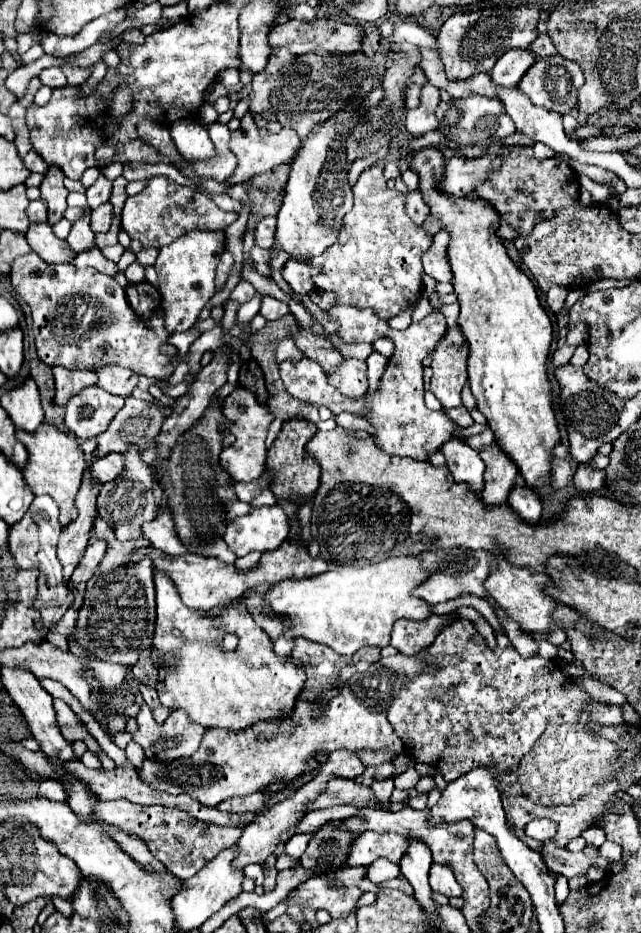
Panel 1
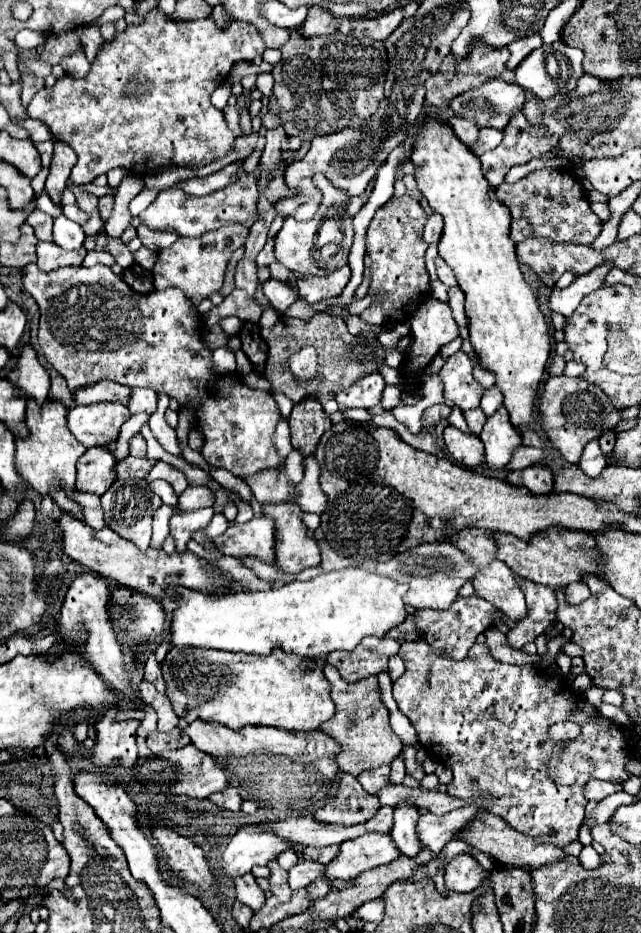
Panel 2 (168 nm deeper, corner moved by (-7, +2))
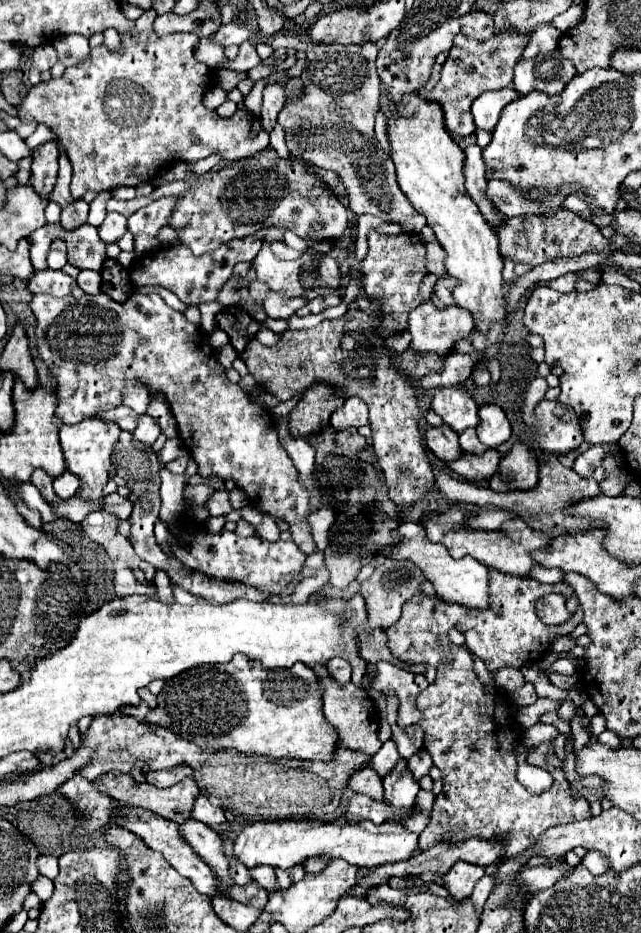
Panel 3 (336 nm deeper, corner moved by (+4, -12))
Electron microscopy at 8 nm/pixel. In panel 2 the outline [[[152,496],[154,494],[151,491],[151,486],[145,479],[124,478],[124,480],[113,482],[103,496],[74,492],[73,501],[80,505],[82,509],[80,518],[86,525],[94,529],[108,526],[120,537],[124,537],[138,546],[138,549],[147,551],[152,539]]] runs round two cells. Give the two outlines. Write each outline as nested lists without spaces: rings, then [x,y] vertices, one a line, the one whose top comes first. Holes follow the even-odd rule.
[[[124,478],[124,480],[113,482],[110,489],[101,496],[103,518],[106,526],[138,546],[138,549],[147,551],[152,539],[152,516],[151,486],[145,479]]]
[[[74,492],[73,501],[80,505],[82,509],[80,518],[86,525],[94,529],[102,529],[102,527],[106,526],[103,518],[101,496],[91,493]]]

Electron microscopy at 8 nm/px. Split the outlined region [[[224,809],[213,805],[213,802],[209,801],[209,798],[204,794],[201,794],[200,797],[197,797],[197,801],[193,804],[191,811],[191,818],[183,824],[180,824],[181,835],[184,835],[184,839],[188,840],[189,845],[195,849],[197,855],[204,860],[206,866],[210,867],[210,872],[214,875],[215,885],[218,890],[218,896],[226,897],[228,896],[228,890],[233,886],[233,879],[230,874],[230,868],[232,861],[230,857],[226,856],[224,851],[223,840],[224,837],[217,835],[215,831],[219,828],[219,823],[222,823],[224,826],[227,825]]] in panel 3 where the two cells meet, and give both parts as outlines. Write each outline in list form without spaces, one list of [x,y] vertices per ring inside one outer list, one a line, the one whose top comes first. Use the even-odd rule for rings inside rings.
[[[204,794],[197,797],[196,803],[193,804],[191,818],[213,828],[219,828],[215,826],[219,823],[227,825],[224,809],[213,805],[213,802],[209,801],[209,798]]]
[[[192,818],[180,824],[180,830],[184,839],[188,840],[197,855],[204,860],[206,866],[210,867],[210,872],[214,875],[218,896],[228,896],[228,890],[234,883],[230,874],[232,861],[224,851],[223,835],[219,837],[215,833],[217,829]]]

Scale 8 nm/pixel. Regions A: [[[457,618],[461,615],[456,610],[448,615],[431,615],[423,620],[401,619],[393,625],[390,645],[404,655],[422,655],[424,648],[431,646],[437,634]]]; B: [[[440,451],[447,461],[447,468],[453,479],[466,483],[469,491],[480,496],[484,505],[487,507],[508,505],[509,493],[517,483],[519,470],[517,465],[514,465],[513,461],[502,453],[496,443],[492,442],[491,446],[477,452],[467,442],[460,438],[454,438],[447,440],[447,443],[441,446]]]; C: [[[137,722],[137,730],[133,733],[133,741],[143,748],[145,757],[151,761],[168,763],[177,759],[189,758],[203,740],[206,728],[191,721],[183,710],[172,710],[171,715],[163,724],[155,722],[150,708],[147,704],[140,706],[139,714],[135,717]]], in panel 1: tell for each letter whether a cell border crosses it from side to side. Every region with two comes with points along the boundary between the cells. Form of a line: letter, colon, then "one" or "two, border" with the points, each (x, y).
A: one
B: two, border (478, 452), (485, 467), (483, 473), (484, 486), (480, 495)
C: one

